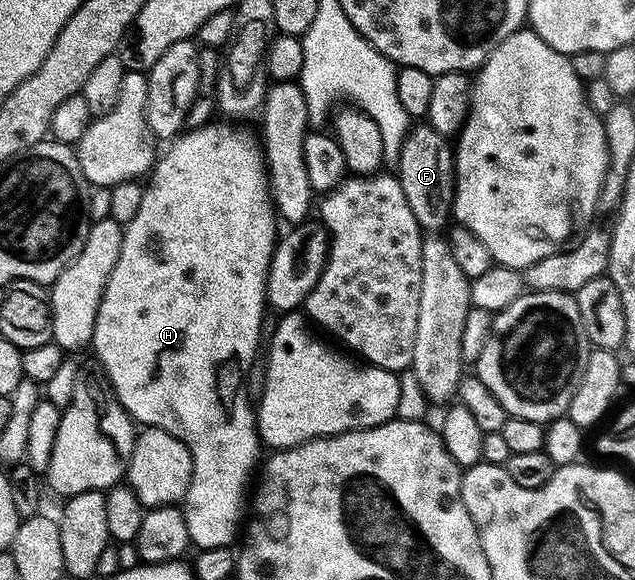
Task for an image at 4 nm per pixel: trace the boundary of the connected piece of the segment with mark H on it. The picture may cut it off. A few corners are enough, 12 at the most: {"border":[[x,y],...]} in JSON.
{"border":[[239,125],[159,155],[90,343],[231,547],[278,241]]}

